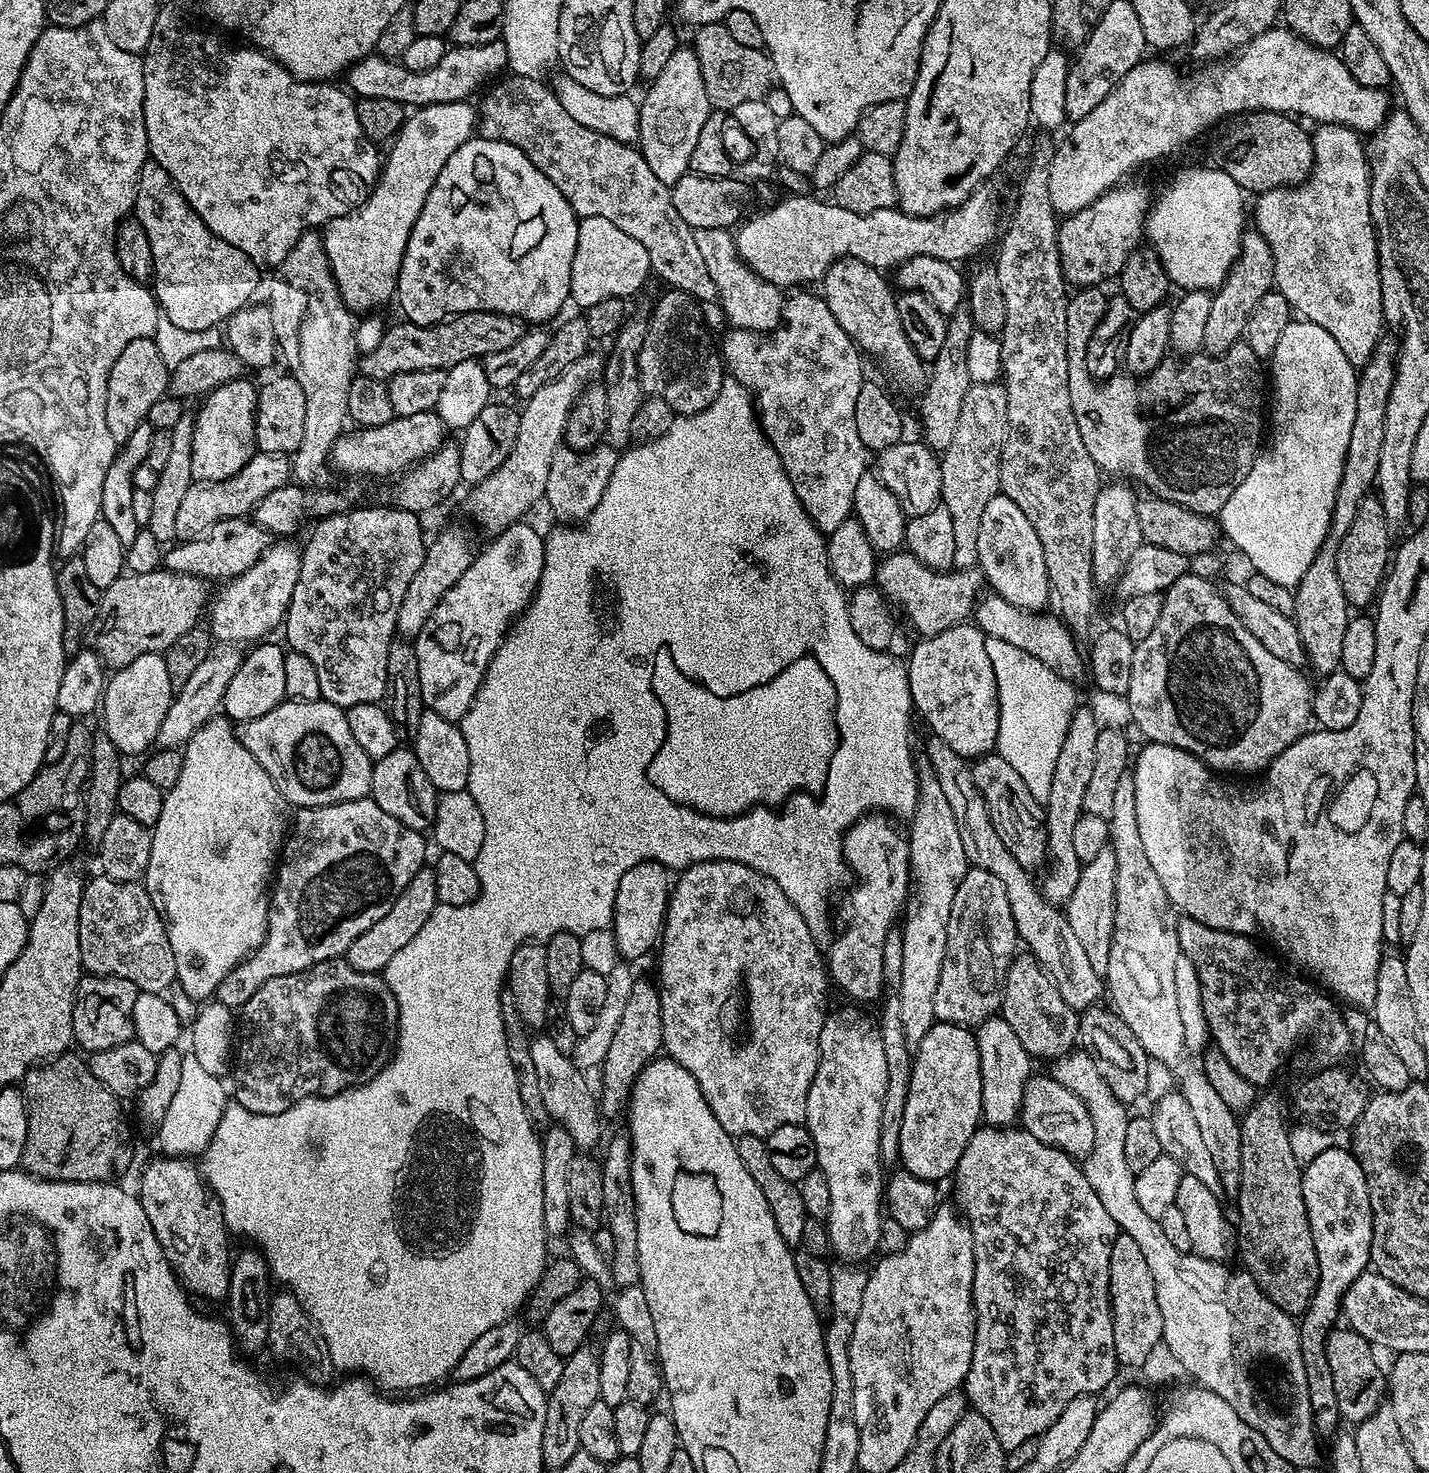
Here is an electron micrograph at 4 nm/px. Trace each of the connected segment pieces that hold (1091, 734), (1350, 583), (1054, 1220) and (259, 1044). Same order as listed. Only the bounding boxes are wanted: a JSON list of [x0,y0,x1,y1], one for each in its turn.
[[1042,706,1100,906],[1338,494,1393,610],[954,1126,1118,1449],[234,958,399,1116]]

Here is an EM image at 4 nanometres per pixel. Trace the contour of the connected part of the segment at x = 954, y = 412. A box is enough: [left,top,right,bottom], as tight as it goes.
[920,306,974,454]

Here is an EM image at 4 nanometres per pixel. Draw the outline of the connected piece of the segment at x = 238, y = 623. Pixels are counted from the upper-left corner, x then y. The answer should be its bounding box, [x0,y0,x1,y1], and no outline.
[210,542,301,642]

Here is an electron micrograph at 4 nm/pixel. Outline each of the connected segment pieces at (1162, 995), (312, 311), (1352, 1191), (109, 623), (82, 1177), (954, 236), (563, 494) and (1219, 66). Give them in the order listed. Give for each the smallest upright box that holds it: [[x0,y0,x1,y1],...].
[[1106,774,1242,1197],[266,230,358,486],[1299,1147,1372,1438],[90,570,210,670],[19,1055,132,1184],[735,187,996,290],[544,442,618,522],[1049,26,1388,215]]

